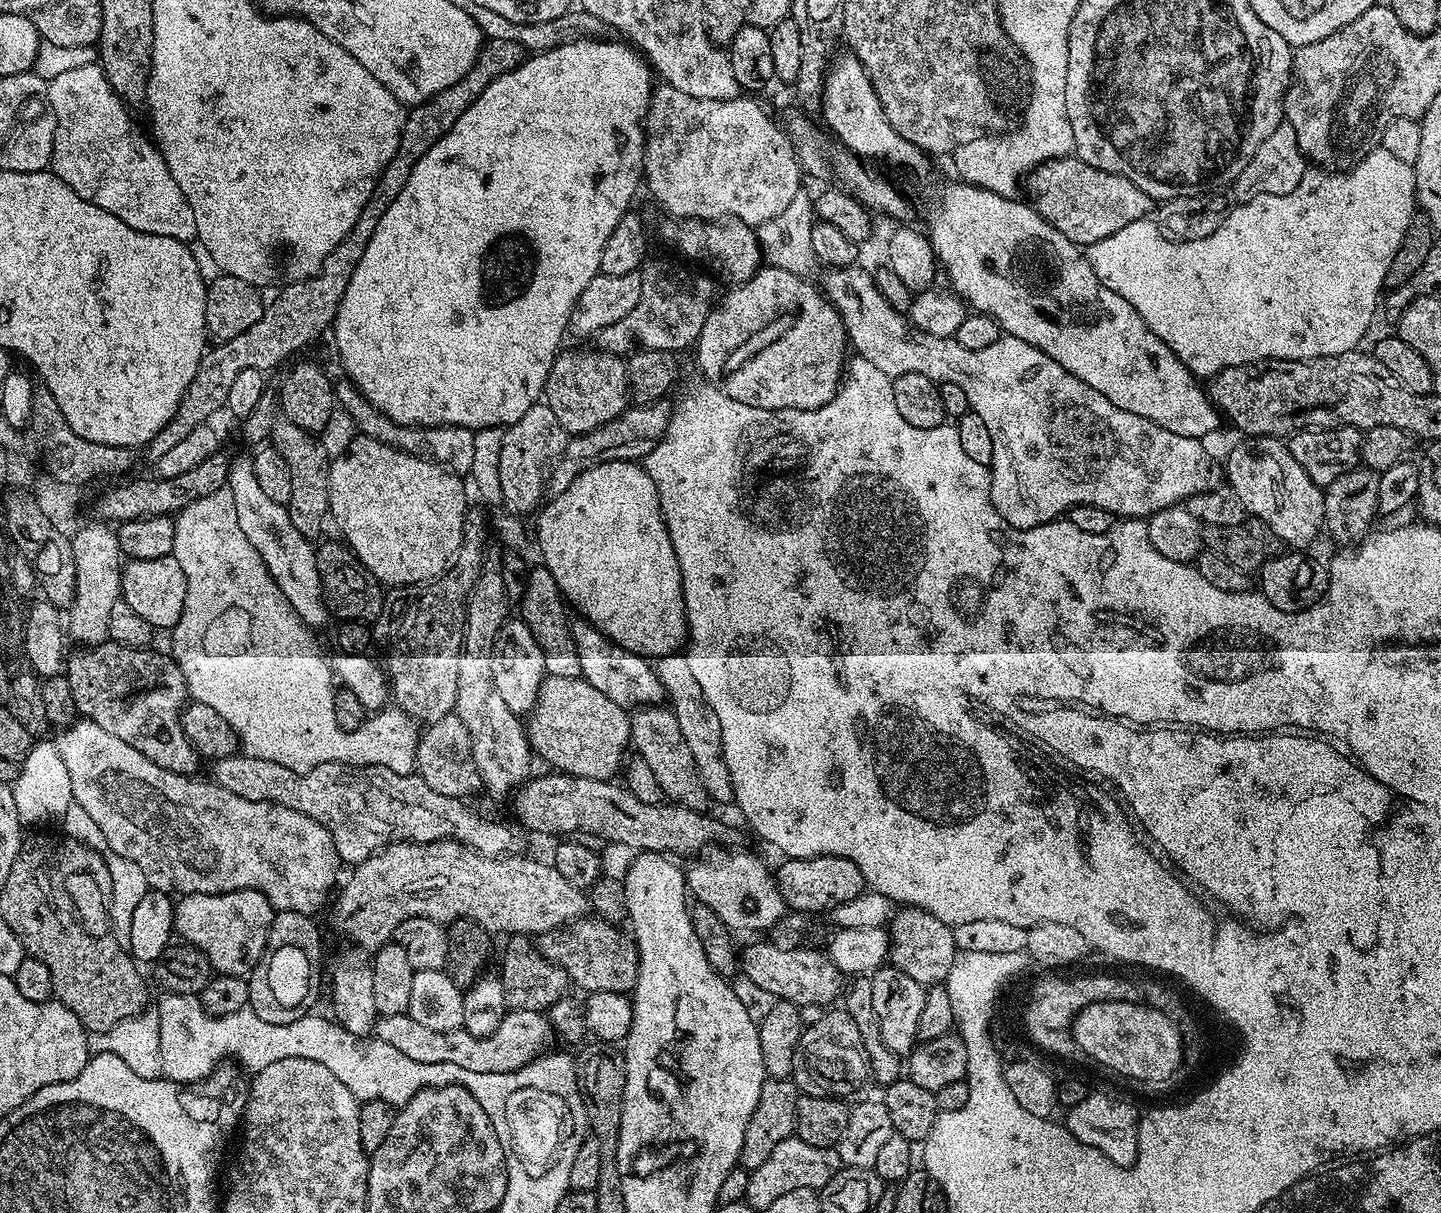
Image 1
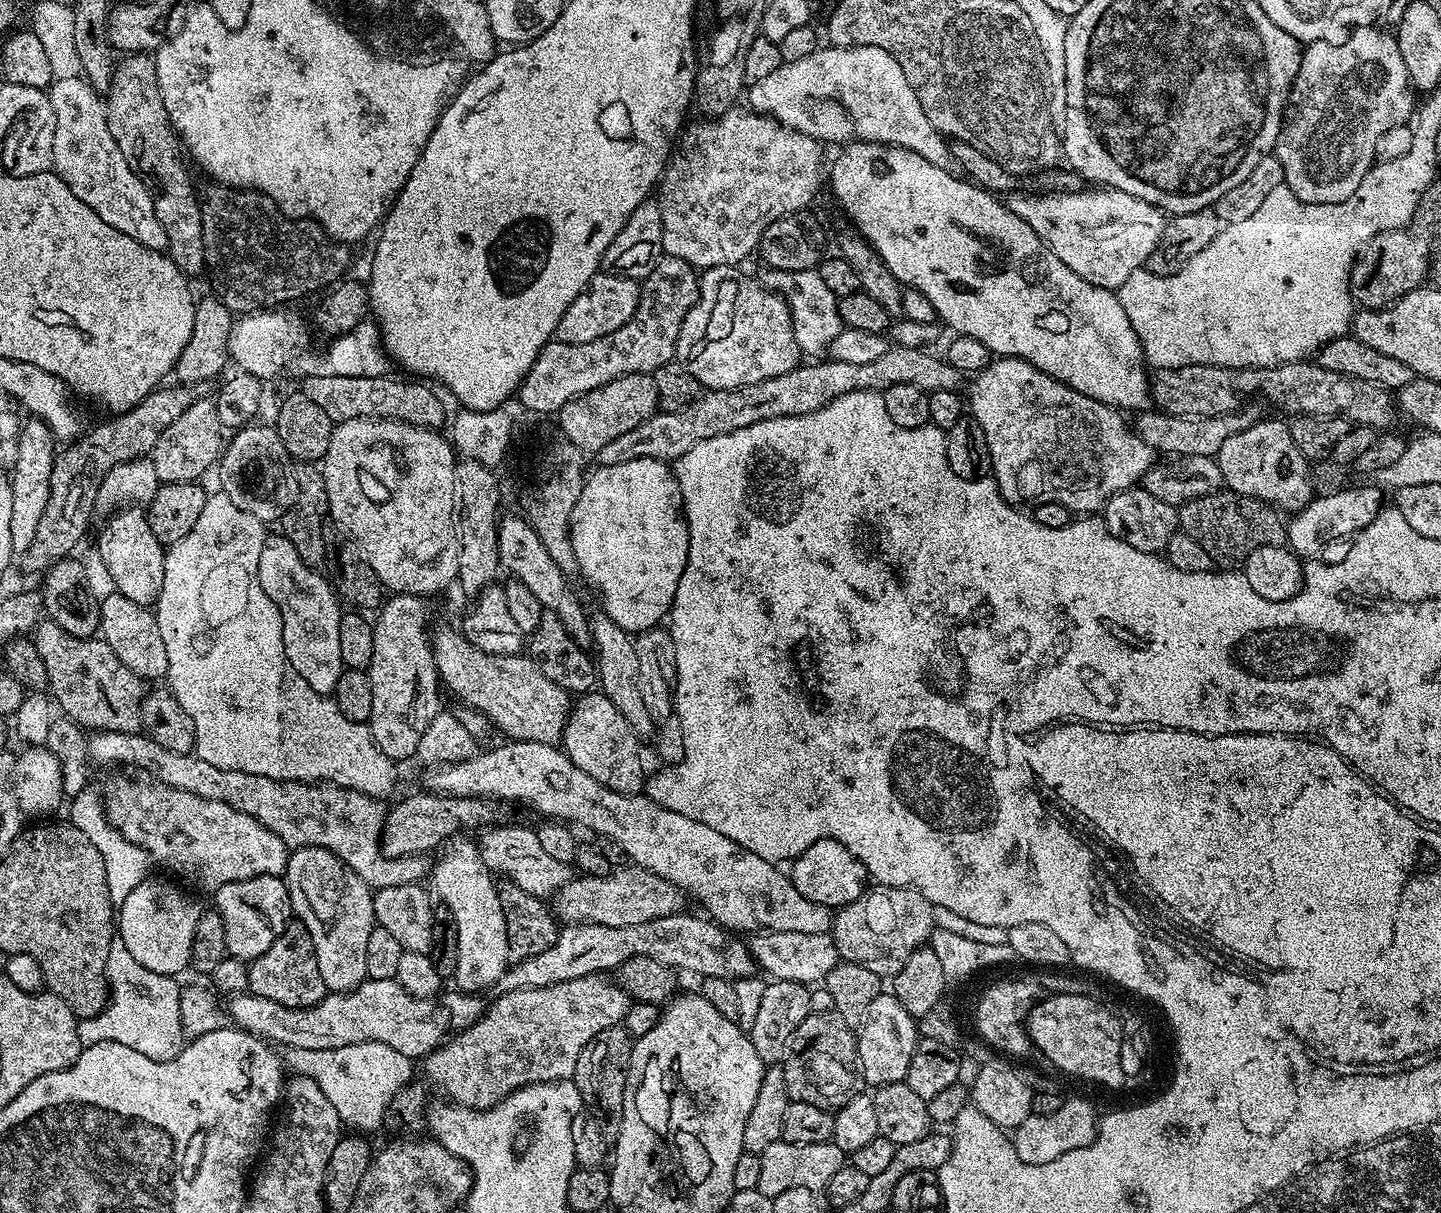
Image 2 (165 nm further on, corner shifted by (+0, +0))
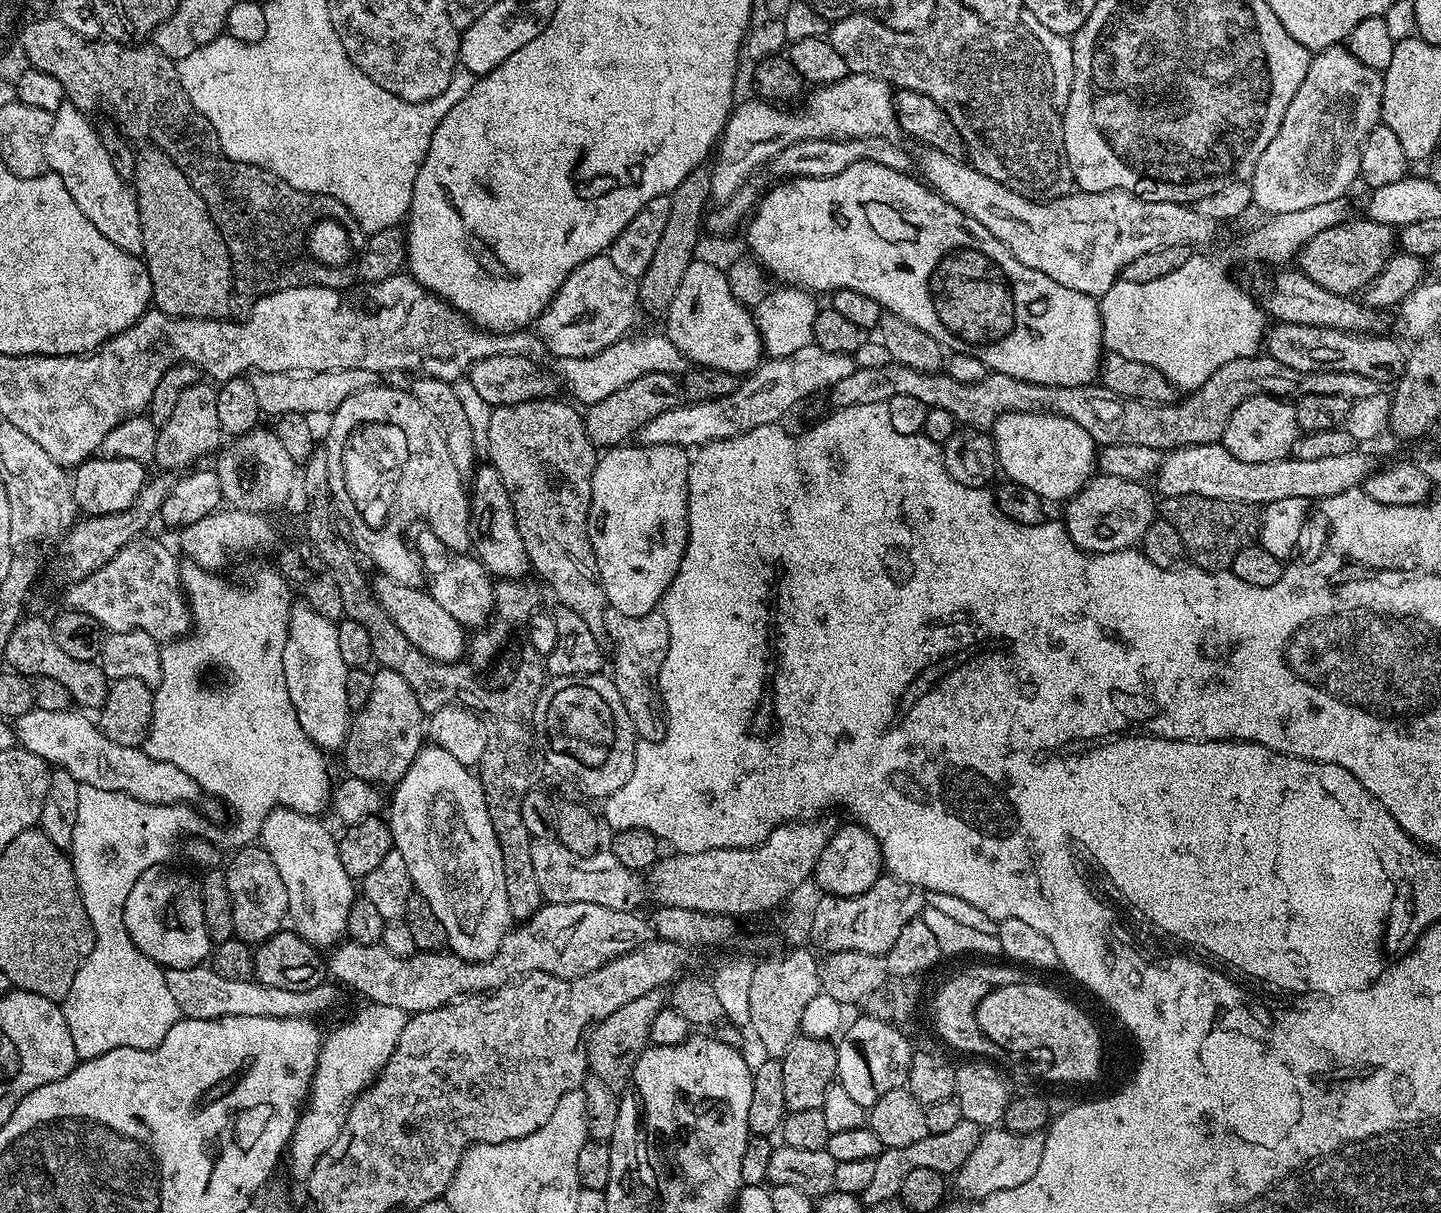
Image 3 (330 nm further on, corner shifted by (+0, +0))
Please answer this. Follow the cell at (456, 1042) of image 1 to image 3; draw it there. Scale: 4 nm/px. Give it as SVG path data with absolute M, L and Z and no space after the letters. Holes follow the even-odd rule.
M196 965L190 968L170 968L164 973L166 984L181 1015L189 1020L220 1017L296 1017L317 1015L328 1009L336 996L331 983L325 982L306 991L281 990L266 986L258 980L246 982L222 978L210 966Z

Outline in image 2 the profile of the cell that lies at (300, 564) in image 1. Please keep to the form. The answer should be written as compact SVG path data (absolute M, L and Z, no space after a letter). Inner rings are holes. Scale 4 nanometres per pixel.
M276 534L265 539L262 554L258 554L258 582L282 614L282 642L286 658L290 658L290 666L306 678L306 686L315 692L332 694L345 669L342 645L338 643L342 604L333 585L325 577L324 581L320 574L298 558L298 550L294 550L294 542L290 542L290 538Z

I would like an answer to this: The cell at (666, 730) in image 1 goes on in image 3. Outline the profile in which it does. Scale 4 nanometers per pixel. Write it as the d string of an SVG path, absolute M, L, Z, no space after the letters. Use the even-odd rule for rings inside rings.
M556 399L493 408L486 455L498 474L502 474L506 494L510 494L531 571L552 587L559 607L574 610L600 638L605 635L604 613L610 605L588 533L598 449L586 434L581 409L567 399Z

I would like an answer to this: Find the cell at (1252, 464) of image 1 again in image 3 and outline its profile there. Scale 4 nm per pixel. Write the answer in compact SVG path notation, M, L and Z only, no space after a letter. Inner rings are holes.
M1261 394L1246 398L1246 402L1230 414L1222 443L1230 454L1234 454L1234 458L1242 458L1242 462L1270 462L1289 459L1301 435L1295 403Z

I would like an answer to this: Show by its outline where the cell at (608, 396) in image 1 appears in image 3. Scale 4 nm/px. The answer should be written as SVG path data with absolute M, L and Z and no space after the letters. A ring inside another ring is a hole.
M655 372L642 378L634 378L630 386L622 386L622 390L614 390L614 394L602 398L602 402L587 405L583 413L584 429L597 449L607 450L620 445L639 433L650 418L658 418L658 414L666 414L666 410L675 408L682 400L682 388L677 377L670 372Z

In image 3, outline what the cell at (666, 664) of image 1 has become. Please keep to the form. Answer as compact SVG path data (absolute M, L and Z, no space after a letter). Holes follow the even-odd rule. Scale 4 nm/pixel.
M609 610L604 613L604 630L607 639L612 639L616 647L616 653L610 656L611 675L622 697L622 706L626 706L630 722L634 722L637 737L640 740L661 740L668 725L662 715L662 701L658 695L658 673L670 642L670 626L666 626L663 612L657 610L631 616Z

